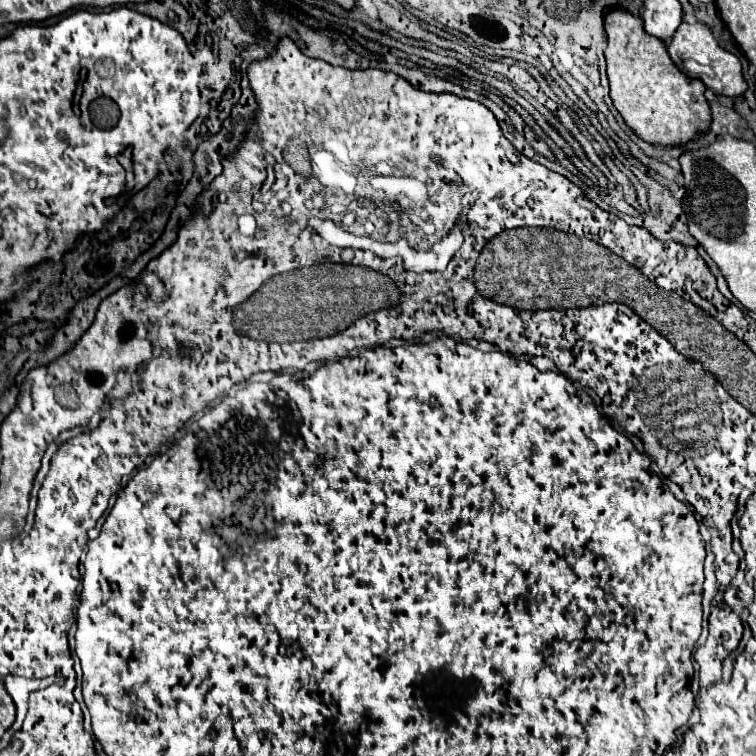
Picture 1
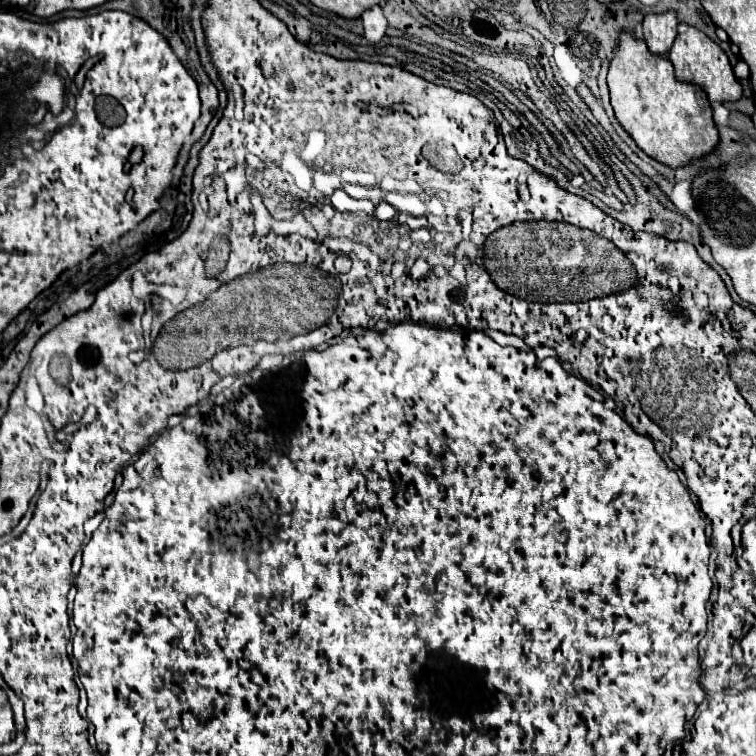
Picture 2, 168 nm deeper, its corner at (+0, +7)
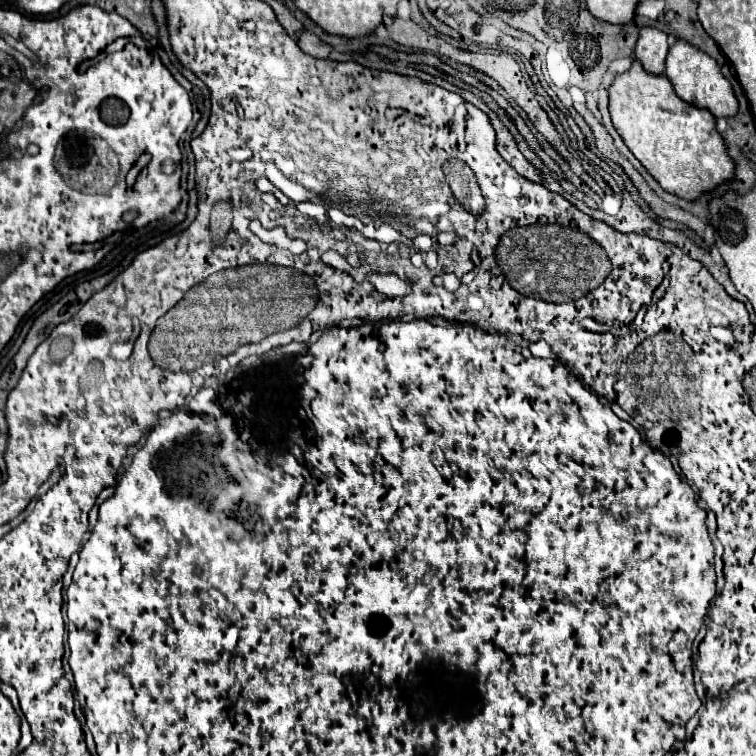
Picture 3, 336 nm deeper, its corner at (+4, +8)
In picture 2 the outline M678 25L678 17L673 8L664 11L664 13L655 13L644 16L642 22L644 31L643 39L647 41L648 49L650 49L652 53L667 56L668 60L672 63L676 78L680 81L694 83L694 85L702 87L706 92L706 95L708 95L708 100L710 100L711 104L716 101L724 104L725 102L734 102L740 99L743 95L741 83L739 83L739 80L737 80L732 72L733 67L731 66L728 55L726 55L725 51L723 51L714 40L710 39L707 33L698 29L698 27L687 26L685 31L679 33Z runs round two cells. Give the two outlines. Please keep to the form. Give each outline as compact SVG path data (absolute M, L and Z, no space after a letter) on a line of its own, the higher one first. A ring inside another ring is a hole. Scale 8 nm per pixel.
M673 8L664 13L655 13L643 17L643 39L647 41L652 53L667 56L678 32L678 17Z
M687 26L685 31L678 33L676 40L674 40L674 44L672 44L672 48L668 51L667 57L672 63L676 78L680 81L694 83L694 85L702 87L706 92L706 95L708 95L708 100L710 100L711 104L716 101L723 104L725 102L734 102L742 97L743 90L741 83L739 83L739 80L737 80L732 72L733 67L730 64L728 55L726 55L725 51L723 51L723 49L721 49L714 40L708 37L707 33L704 33L704 31L698 29L698 27Z

